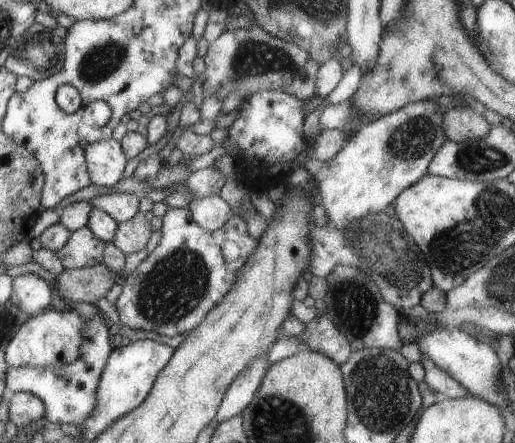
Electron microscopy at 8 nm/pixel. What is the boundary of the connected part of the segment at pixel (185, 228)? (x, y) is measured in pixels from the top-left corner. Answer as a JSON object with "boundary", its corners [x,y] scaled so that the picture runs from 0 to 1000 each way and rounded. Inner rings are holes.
{"boundary":[[[328,467],[315,485],[315,508],[309,521],[311,542],[303,558],[243,625],[221,688],[233,734],[243,734],[254,745],[289,745],[305,756],[336,761],[355,747],[369,749],[383,738],[402,704],[433,679],[433,670],[441,666],[460,625],[460,609],[468,607],[468,598],[480,589],[480,580],[499,558],[499,542],[480,528],[476,499],[468,488],[445,485],[429,512],[406,521],[379,503],[365,467]],[[437,544],[452,544],[464,558],[464,576],[445,594],[429,576],[429,553]]]}

